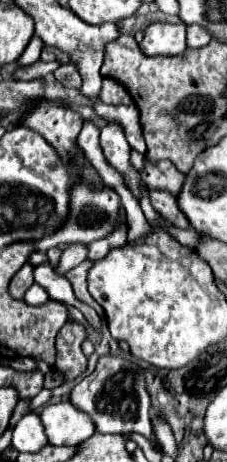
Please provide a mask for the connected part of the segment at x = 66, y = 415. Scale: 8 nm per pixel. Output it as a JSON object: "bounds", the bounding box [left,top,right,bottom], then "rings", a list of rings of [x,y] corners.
{"bounds":[39,401,95,445],"rings":[[[69,401],[47,405],[39,417],[45,425],[51,445],[79,445],[95,433],[91,417],[83,415],[83,411]]]}

